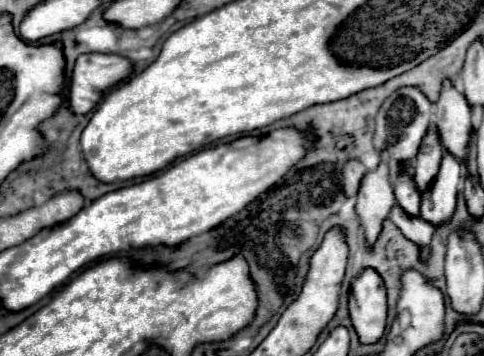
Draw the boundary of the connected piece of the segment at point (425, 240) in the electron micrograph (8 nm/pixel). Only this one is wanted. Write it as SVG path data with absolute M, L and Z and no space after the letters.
M394 206L390 220L402 230L402 234L406 234L406 238L410 238L410 242L414 242L420 248L420 258L422 262L430 260L430 240L434 234L434 226L422 218L410 218L408 214L402 212L400 206Z

